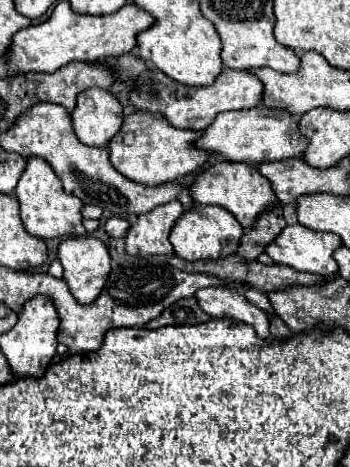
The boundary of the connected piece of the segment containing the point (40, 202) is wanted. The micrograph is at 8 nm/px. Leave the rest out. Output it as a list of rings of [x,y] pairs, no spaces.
[[[28,158],[26,170],[22,172],[18,186],[16,186],[16,198],[20,202],[20,218],[24,222],[24,228],[42,240],[48,238],[64,238],[64,236],[84,236],[86,228],[82,226],[82,202],[80,198],[66,194],[62,188],[62,182],[50,168],[50,164],[42,158]]]

